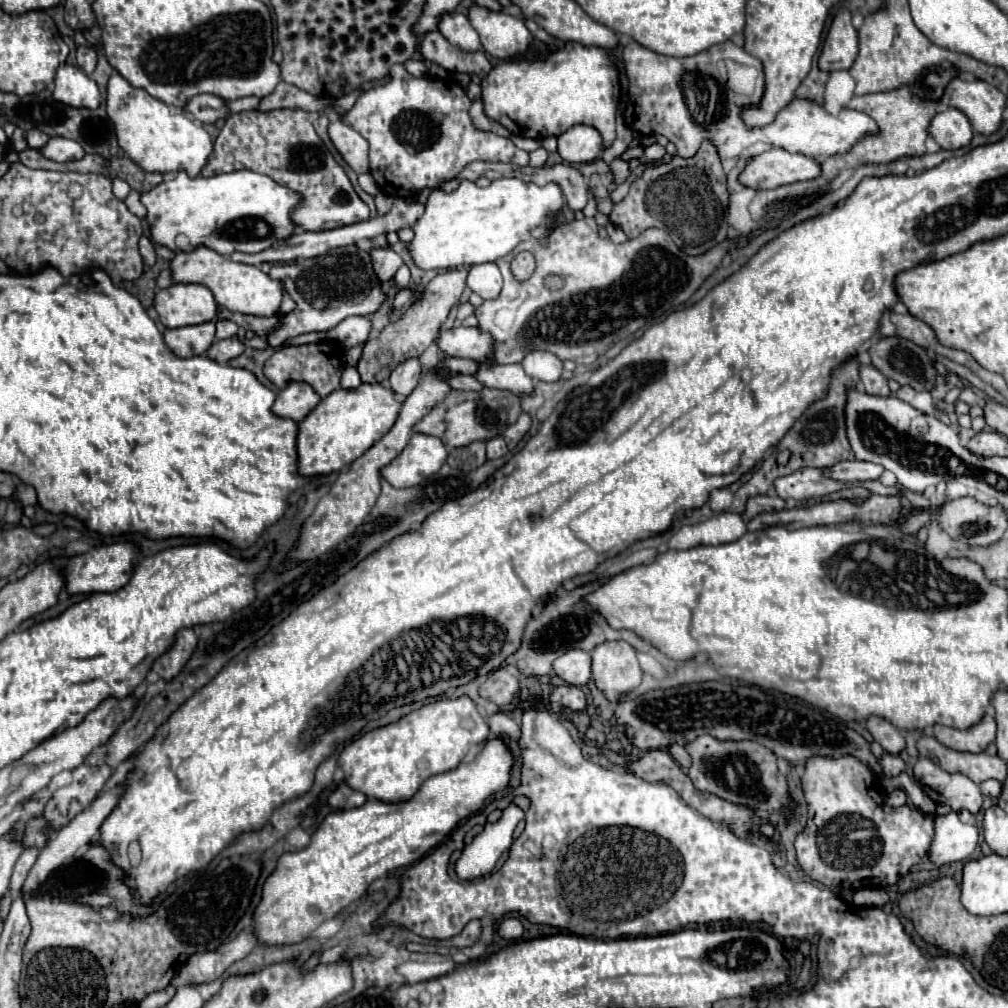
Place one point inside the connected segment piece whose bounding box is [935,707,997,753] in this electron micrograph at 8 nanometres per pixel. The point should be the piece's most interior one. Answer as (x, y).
(975, 739)

